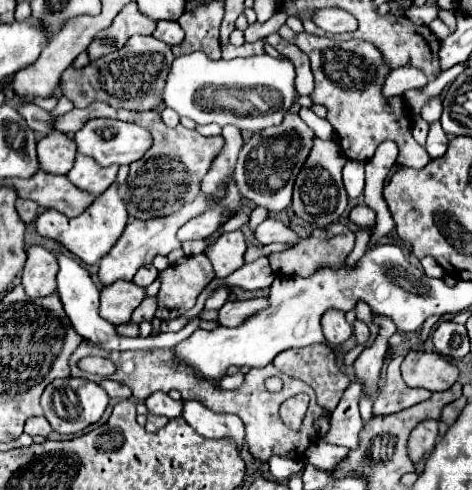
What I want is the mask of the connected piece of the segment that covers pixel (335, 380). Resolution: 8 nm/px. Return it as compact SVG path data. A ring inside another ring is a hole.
M319 343L319 345L307 345L303 349L289 349L289 351L283 351L275 357L273 365L281 371L281 373L287 373L289 377L295 377L295 379L301 379L305 383L309 383L315 393L317 393L317 403L325 409L325 417L321 417L315 425L317 425L317 435L319 439L329 431L329 415L333 413L333 409L337 407L343 391L349 387L349 377L345 373L341 373L341 369L337 367L337 361L335 361L335 353L329 345L325 343Z

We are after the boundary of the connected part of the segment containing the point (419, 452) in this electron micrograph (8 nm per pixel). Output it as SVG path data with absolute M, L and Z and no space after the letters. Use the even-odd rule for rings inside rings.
M423 421L413 429L409 437L409 457L413 463L417 463L425 453L431 453L435 447L435 439L439 435L439 423L437 421Z

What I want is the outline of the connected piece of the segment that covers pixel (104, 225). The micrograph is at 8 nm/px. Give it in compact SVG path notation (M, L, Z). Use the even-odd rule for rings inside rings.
M111 185L111 189L101 193L89 209L85 209L81 215L77 215L73 219L61 215L57 211L45 211L35 221L35 229L41 237L61 243L69 253L73 253L77 259L81 259L87 265L95 265L101 257L107 255L109 249L113 249L113 245L121 237L125 225L127 225L127 209L119 197L117 185Z

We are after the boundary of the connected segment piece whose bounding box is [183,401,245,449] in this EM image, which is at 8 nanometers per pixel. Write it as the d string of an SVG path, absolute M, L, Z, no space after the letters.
M185 401L183 409L185 421L203 437L207 439L233 439L237 449L243 447L245 439L245 425L237 415L229 413L213 413L205 409L205 405L197 401Z

